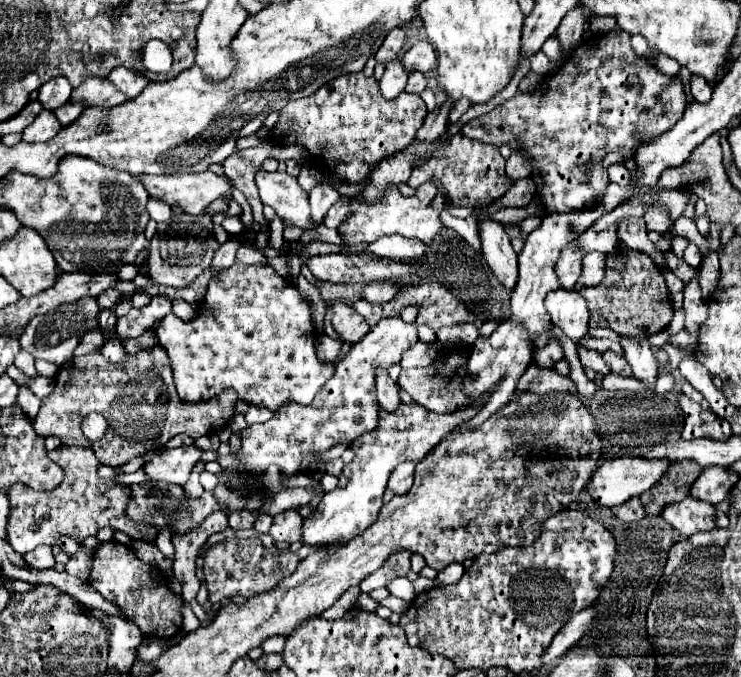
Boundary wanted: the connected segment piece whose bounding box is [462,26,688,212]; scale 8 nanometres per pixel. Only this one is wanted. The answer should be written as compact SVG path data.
M616 26L612 32L592 38L576 48L574 56L570 56L554 76L544 78L532 94L518 92L512 100L496 106L488 114L470 120L462 118L462 134L494 146L508 144L510 148L520 146L532 152L536 198L548 212L568 212L586 208L586 204L594 204L594 198L602 198L602 192L606 192L606 184L610 182L606 174L608 164L632 158L638 144L670 130L684 116L686 104L688 100L680 76L662 74L654 64L638 58L630 46L630 34Z

